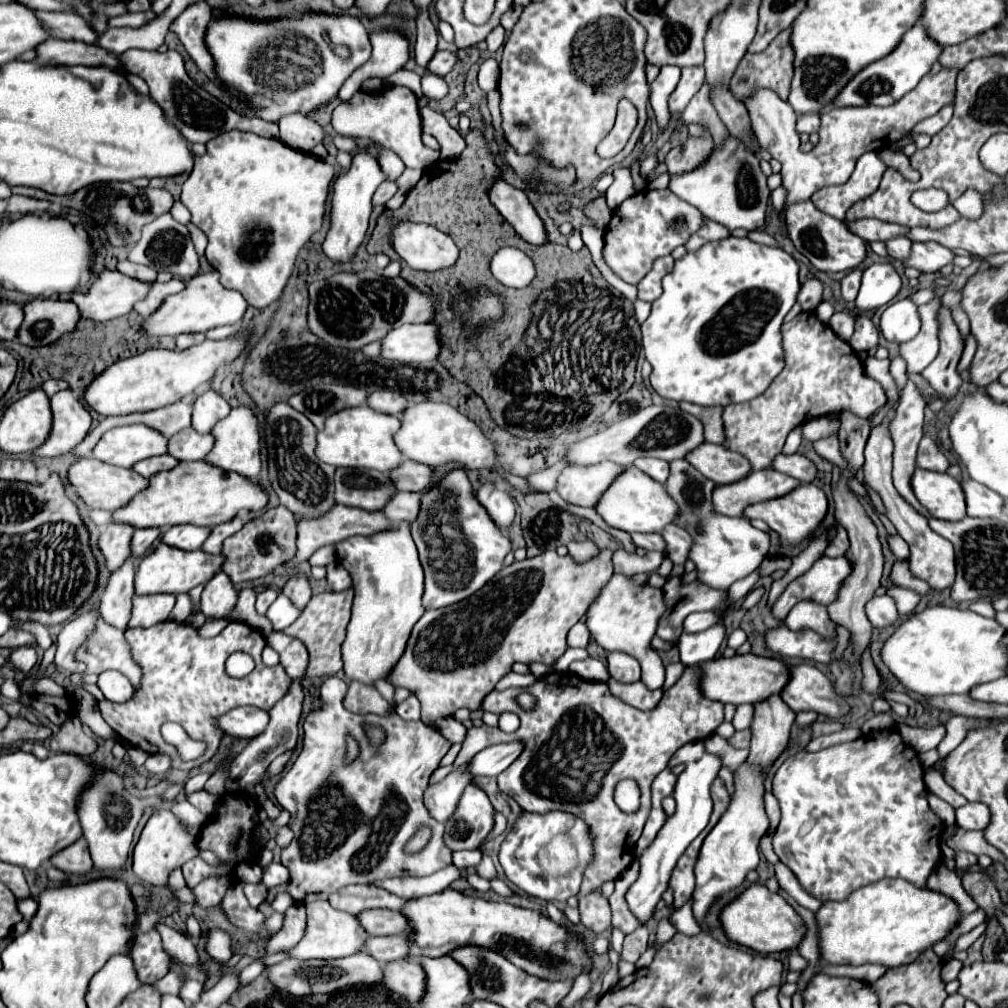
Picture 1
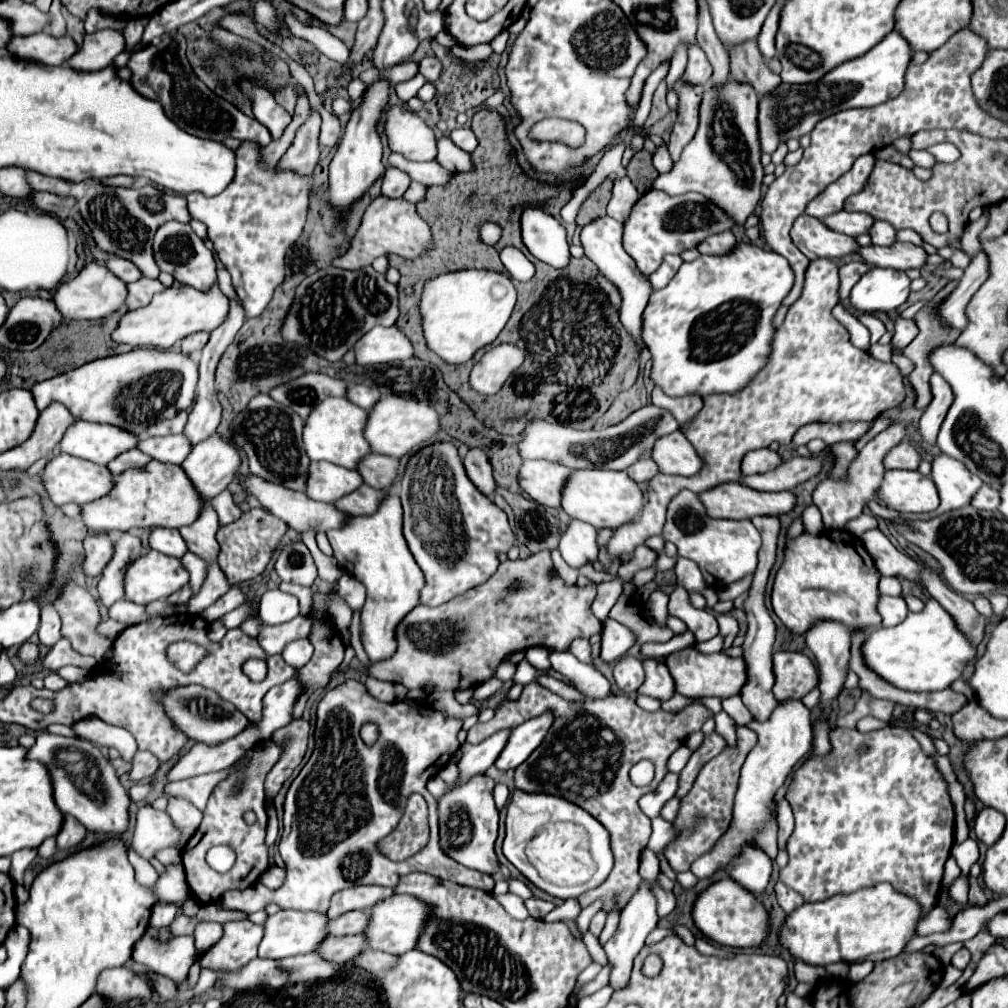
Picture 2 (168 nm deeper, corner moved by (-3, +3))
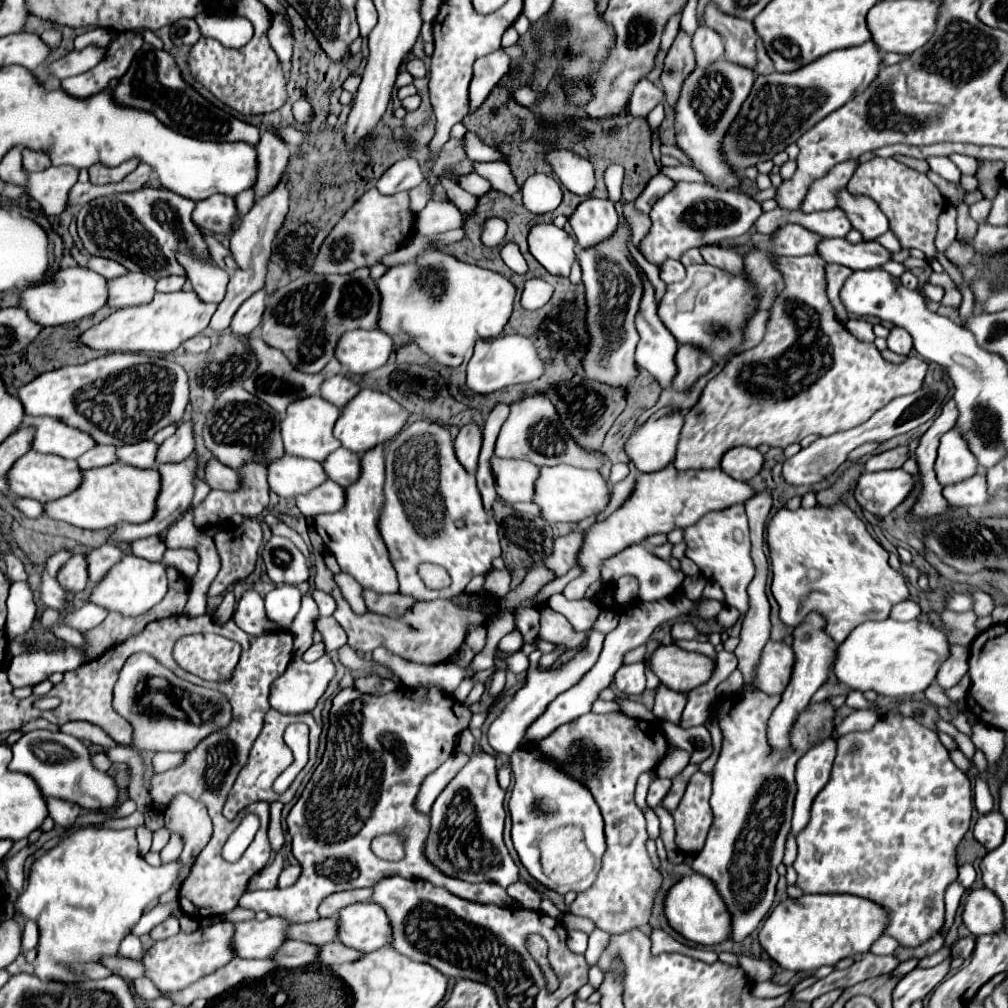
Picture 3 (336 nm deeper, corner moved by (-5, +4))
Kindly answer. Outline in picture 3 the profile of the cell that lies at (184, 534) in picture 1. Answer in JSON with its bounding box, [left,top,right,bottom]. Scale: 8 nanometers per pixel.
[132,536,166,562]

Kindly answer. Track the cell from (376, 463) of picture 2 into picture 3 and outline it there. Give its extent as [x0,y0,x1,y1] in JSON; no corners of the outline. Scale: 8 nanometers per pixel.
[324,448,362,486]

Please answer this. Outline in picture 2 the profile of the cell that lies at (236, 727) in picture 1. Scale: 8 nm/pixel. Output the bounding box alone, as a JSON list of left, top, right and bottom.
[158,685,250,745]

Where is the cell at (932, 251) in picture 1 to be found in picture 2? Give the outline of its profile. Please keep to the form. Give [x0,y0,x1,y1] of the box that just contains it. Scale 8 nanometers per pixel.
[858,243,926,271]

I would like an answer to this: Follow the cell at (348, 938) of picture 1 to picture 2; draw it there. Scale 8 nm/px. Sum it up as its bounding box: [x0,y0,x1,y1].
[258,911,328,959]

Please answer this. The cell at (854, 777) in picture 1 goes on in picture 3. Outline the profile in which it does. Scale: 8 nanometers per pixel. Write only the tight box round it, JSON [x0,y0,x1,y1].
[794,714,972,946]

